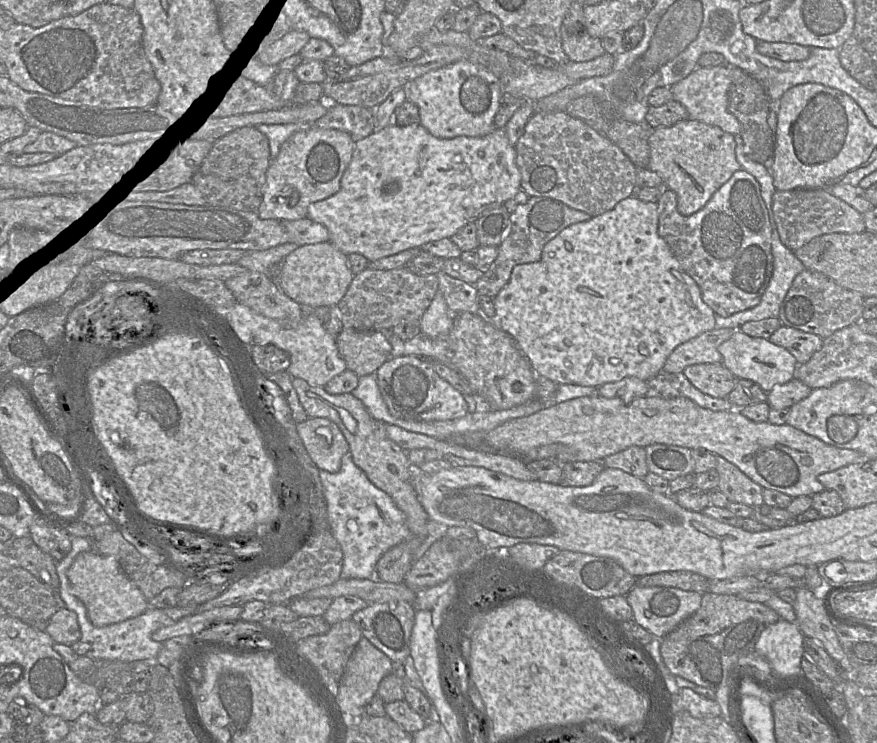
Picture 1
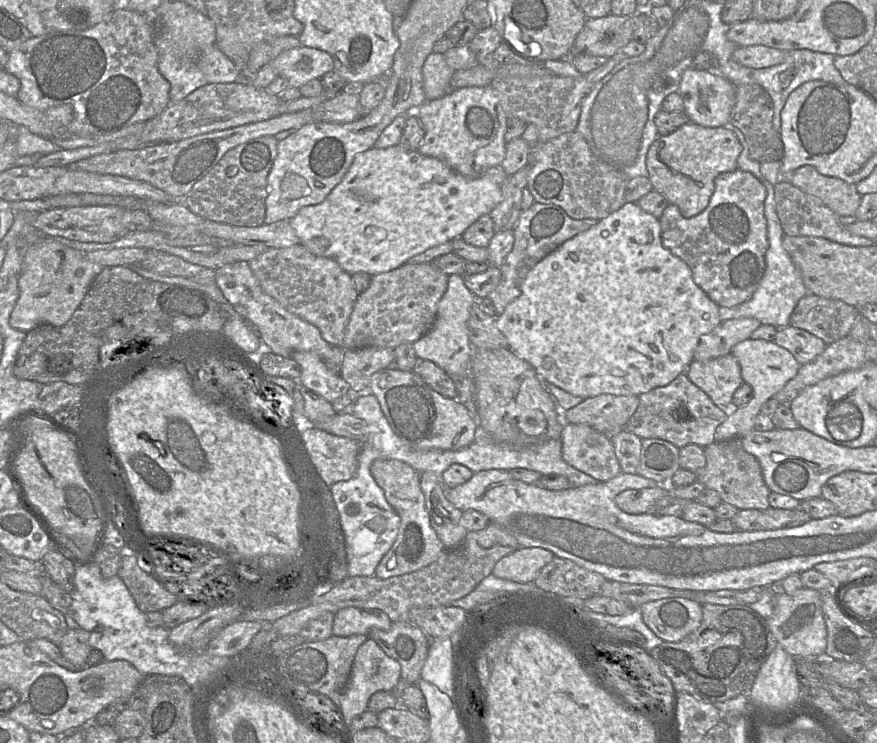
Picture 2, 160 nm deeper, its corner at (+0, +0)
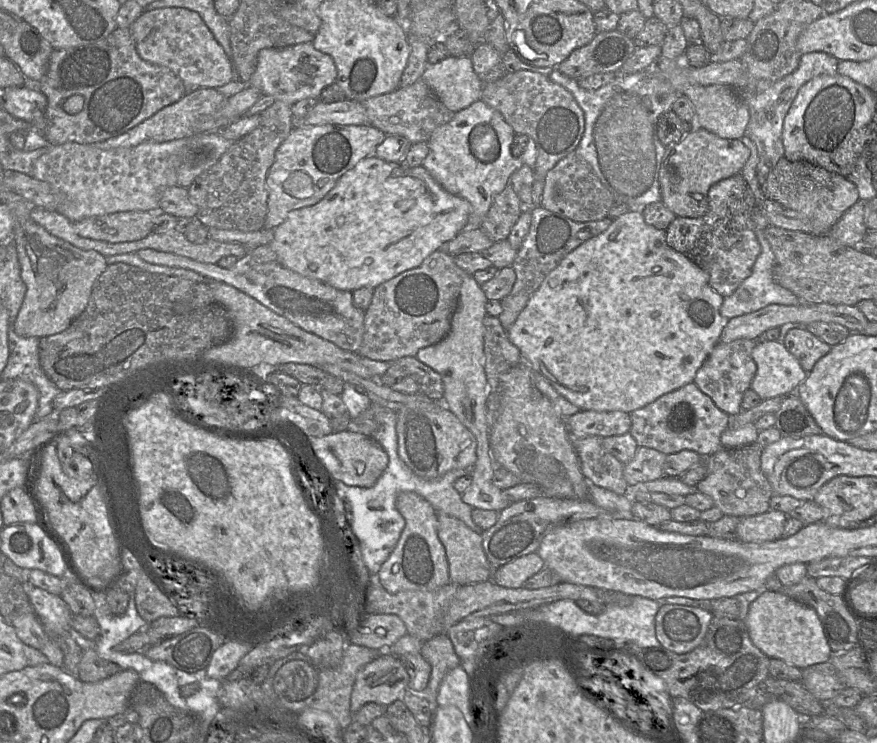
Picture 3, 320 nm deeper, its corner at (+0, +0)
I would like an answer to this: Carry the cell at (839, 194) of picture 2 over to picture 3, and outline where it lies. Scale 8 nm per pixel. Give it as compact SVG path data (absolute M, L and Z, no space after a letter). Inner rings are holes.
M780 158L761 184L767 199L779 202L789 210L798 212L812 224L812 233L826 235L832 227L861 201L858 187L852 178L812 164L808 161L790 161Z

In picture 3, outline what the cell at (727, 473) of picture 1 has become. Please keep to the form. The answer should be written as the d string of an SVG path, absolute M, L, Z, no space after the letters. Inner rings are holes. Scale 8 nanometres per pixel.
M752 443L738 448L721 448L705 458L706 476L694 488L714 501L724 515L739 518L763 514L770 510L773 490L761 469L762 447Z

